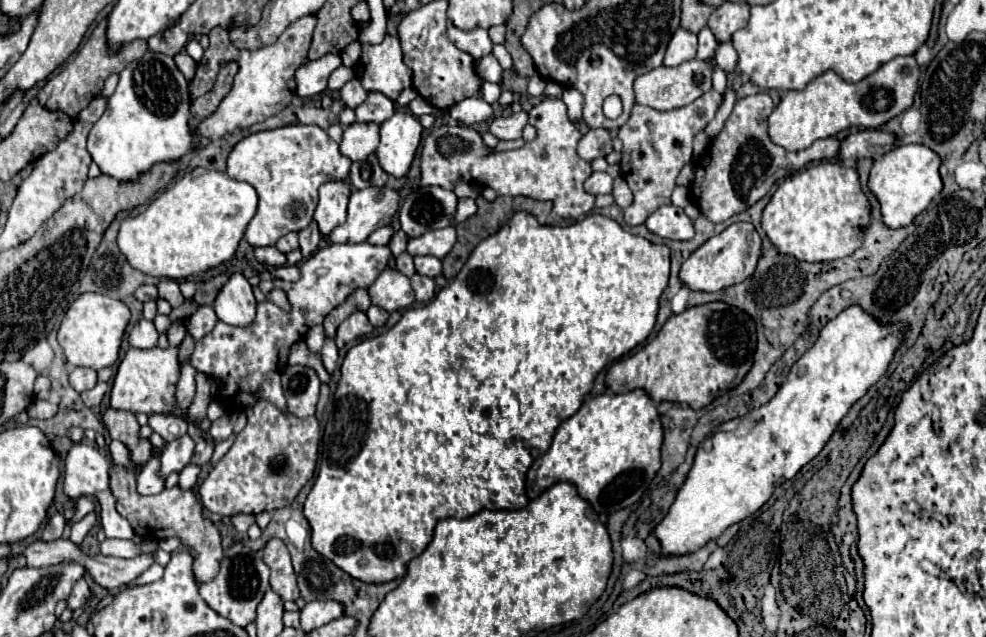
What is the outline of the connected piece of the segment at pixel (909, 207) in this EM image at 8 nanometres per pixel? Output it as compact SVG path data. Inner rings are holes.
M918 143L898 145L874 161L874 167L868 179L868 187L878 197L882 205L882 219L888 227L896 229L896 227L910 225L914 217L920 215L930 205L930 201L942 191L944 183L938 173L940 163L942 159L938 153Z

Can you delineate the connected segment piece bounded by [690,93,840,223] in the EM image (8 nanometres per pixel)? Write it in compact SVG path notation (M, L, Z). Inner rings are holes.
M768 93L750 95L738 99L724 129L716 139L712 139L704 157L696 161L696 177L690 185L692 201L698 205L704 217L712 223L722 223L736 213L746 211L756 201L760 201L778 179L784 179L812 161L832 161L840 151L840 139L828 137L812 143L804 151L790 153L768 139L766 117L774 111L774 103Z

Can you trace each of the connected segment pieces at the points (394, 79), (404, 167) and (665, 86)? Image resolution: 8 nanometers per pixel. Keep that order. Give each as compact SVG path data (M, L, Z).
M386 35L380 45L362 45L356 77L366 91L378 91L396 101L412 85L412 71L402 61L398 37Z
M398 109L380 125L380 145L376 155L392 177L404 177L422 139L420 121L406 109Z
M692 59L692 61L682 63L678 67L660 65L660 67L648 71L648 73L640 75L634 81L636 103L658 109L658 111L670 111L670 109L684 107L710 89L712 89L712 67L706 61L698 61L698 59Z

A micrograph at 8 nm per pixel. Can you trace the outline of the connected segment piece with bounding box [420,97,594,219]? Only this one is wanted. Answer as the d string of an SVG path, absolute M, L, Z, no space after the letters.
M545 97L544 101L529 111L528 122L537 130L536 139L530 141L530 143L524 143L520 149L504 151L504 153L498 153L498 151L492 151L490 147L486 147L482 143L482 135L478 131L474 131L472 127L448 125L448 123L438 125L424 139L422 163L420 163L422 185L438 185L438 187L444 187L444 189L452 191L458 181L466 181L466 183L490 187L490 189L496 191L496 195L504 195L504 197L524 195L524 197L538 199L538 201L552 201L552 211L562 219L578 219L578 217L590 213L590 209L594 207L594 195L584 191L584 181L592 175L592 167L590 167L590 163L580 159L578 153L576 153L576 145L578 145L582 133L570 123L564 101Z

